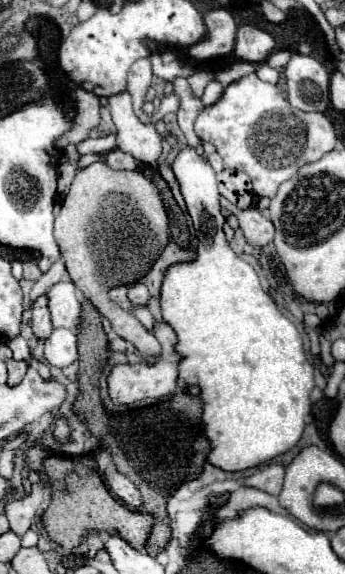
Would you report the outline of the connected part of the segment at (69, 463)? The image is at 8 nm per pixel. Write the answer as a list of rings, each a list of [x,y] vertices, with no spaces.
[[[48,457],[44,461],[44,469],[52,483],[52,501],[50,501],[50,507],[42,515],[42,521],[54,543],[68,549],[78,547],[88,535],[84,531],[92,529],[94,533],[106,531],[108,535],[118,535],[124,541],[128,541],[128,545],[132,545],[134,549],[140,549],[140,551],[144,549],[148,533],[154,525],[152,515],[136,513],[120,505],[108,493],[100,475],[80,461],[74,461],[70,457]]]

